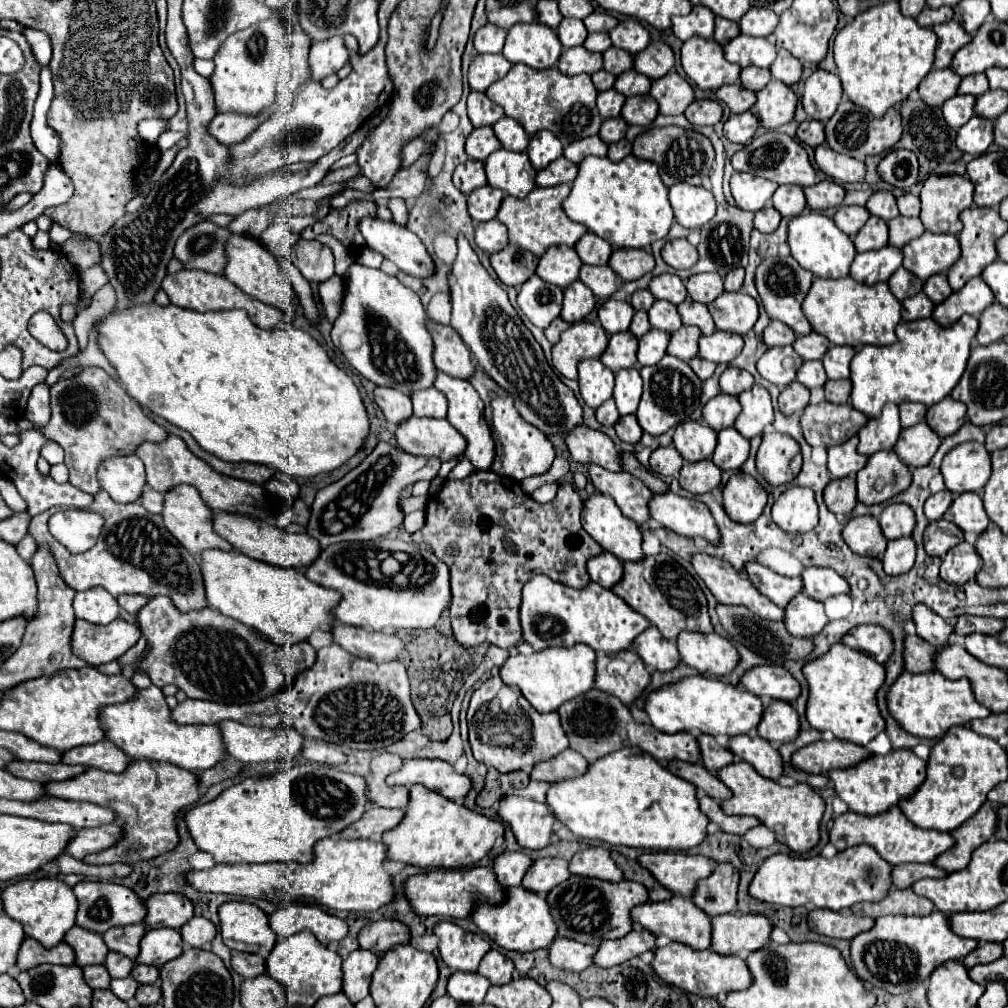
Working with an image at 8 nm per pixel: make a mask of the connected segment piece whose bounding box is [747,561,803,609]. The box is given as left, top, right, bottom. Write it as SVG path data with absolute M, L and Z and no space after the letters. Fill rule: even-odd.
M755 561L747 565L747 577L765 597L769 597L781 609L785 609L789 601L803 591L803 581L799 577L783 577Z

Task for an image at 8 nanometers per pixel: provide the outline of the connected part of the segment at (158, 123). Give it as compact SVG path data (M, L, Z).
M145 119L145 121L139 123L139 135L151 145L155 145L159 135L165 133L165 131L169 131L167 119Z

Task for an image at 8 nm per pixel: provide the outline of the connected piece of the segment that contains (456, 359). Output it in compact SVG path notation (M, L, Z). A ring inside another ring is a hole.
M429 321L427 327L435 341L433 361L437 363L437 369L463 381L471 379L475 373L475 363L471 359L471 351L457 335L457 331L449 325L439 325L435 321Z

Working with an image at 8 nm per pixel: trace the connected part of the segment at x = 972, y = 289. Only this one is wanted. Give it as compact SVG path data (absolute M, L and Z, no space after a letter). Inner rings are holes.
M973 277L965 283L963 289L953 291L949 299L939 303L931 315L935 323L941 327L953 325L961 315L973 315L979 317L985 307L993 303L993 293L989 291L989 285L981 277Z

